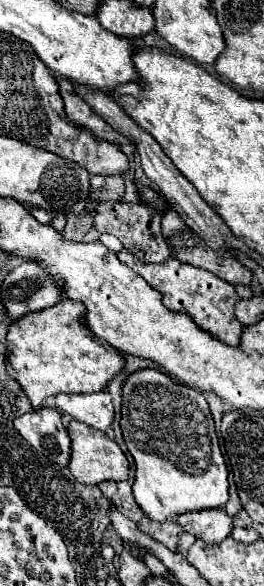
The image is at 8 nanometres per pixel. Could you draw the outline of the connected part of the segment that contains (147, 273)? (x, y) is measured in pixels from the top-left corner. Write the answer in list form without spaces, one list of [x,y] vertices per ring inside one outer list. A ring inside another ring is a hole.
[[[121,250],[117,256],[119,256],[121,262],[129,262],[131,270],[135,270],[155,290],[159,290],[163,294],[163,304],[169,310],[189,312],[193,316],[193,320],[203,330],[207,330],[215,338],[221,338],[229,346],[239,346],[243,324],[237,322],[235,314],[233,314],[233,308],[239,300],[233,284],[229,284],[229,282],[225,282],[225,280],[221,280],[221,278],[217,278],[217,276],[213,276],[213,274],[201,270],[201,268],[195,268],[191,264],[183,264],[175,258],[167,258],[165,262],[159,262],[159,264],[147,264],[147,262],[133,264],[133,254],[129,254],[129,250]]]

